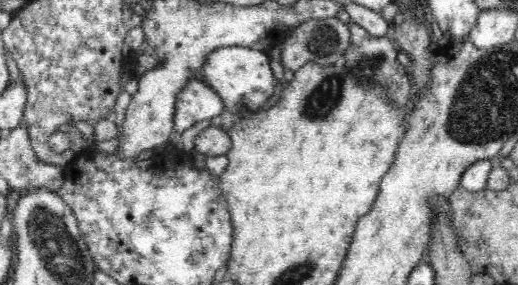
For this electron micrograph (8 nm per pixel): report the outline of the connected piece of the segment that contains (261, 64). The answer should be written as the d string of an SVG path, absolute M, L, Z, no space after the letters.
M248 47L218 48L214 50L202 72L202 81L214 87L226 103L226 110L235 112L258 112L276 90L276 76L268 54Z

